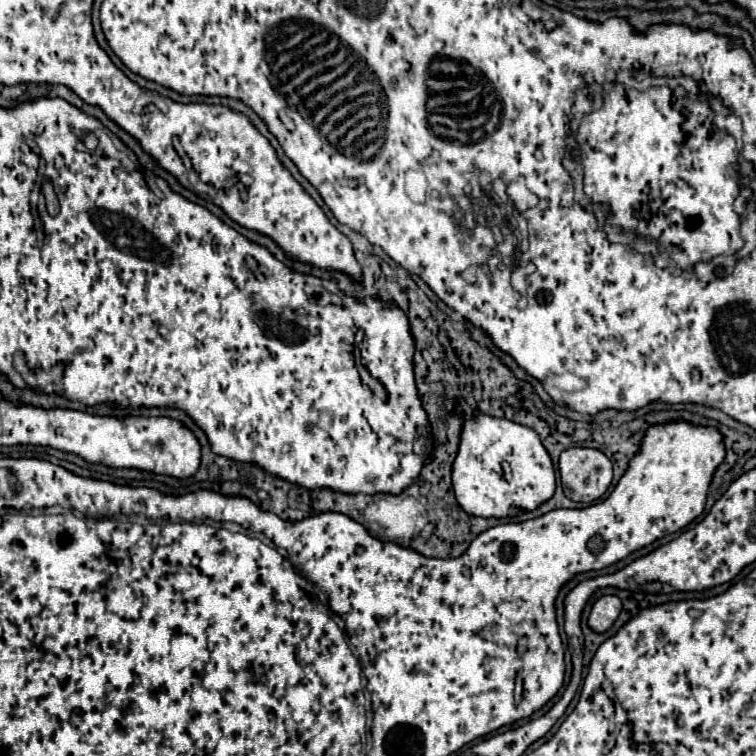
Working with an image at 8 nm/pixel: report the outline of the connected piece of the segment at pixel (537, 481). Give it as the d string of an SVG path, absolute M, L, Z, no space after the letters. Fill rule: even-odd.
M463 397L455 399L453 413L463 417L463 427L451 483L457 503L465 513L477 517L507 517L511 507L533 511L551 499L555 491L555 469L539 435L531 427L481 413L479 409L469 407ZM505 461L511 467L511 481L505 481Z

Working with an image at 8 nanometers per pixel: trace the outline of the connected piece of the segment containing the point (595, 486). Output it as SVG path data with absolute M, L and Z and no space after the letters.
M569 447L559 457L563 493L581 503L599 499L613 481L611 461L599 449Z

